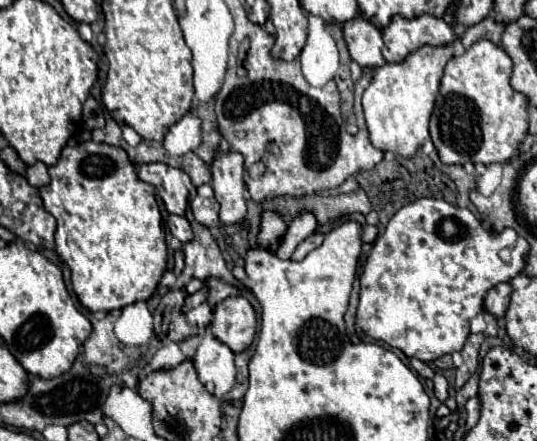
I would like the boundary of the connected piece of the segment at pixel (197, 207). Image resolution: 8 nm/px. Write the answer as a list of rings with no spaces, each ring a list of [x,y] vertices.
[[[211,185],[197,187],[197,195],[191,201],[191,211],[193,211],[193,217],[201,225],[205,225],[205,227],[209,227],[213,231],[221,231],[223,229],[223,225],[219,221],[219,203],[217,203],[217,199],[213,195],[213,187]]]

